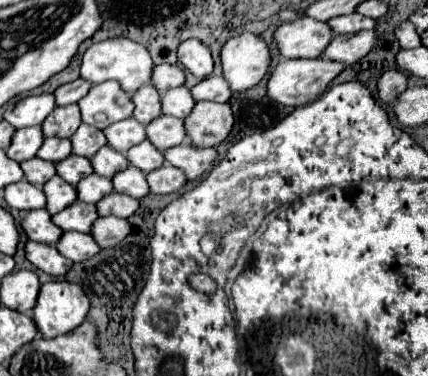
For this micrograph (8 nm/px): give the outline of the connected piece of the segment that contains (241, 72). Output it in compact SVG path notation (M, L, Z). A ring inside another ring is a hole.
M242 32L230 38L222 48L224 78L234 92L260 84L270 72L272 54L266 40L254 32Z

